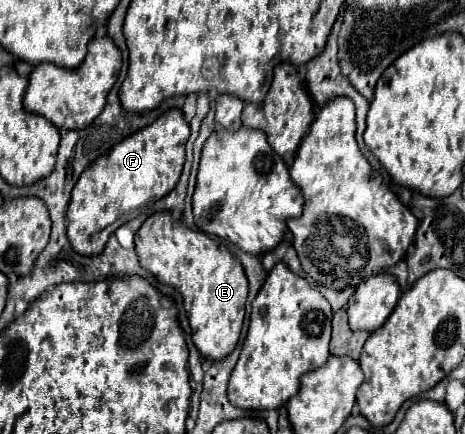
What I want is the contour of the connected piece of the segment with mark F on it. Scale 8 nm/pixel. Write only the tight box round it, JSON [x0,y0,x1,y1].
[67,109,189,255]

